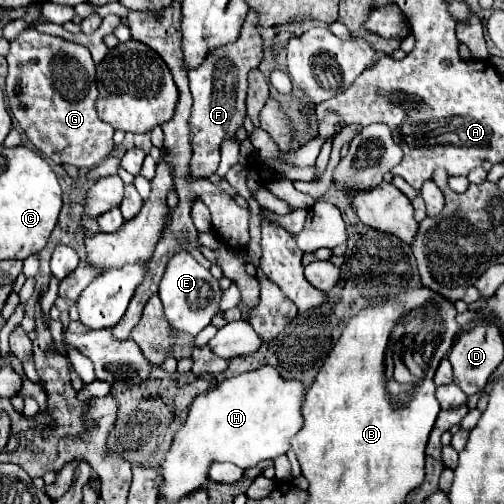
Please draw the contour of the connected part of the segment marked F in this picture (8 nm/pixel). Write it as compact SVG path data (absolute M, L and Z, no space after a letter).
M250 8L240 38L234 44L216 48L210 52L202 66L190 70L190 92L194 98L190 114L190 180L206 178L216 172L220 162L220 146L226 138L232 138L236 130L244 124L246 118L246 90L248 90L248 72L258 68L264 56L262 38L258 32L258 14Z

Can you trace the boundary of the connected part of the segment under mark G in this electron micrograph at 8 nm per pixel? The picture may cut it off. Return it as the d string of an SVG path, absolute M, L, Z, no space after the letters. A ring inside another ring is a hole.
M28 28L10 42L6 96L28 140L52 162L90 170L114 148L114 128L96 114L96 64L80 44Z

